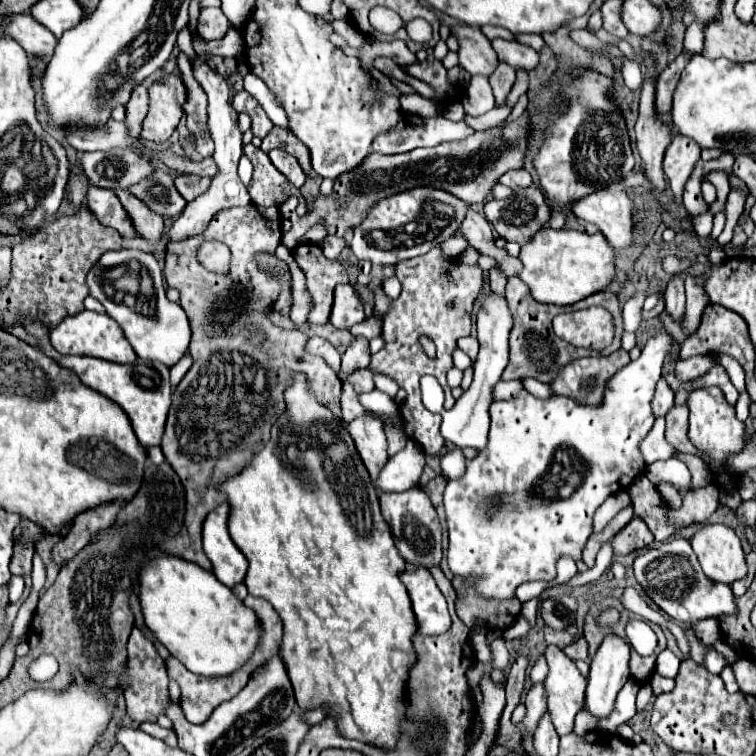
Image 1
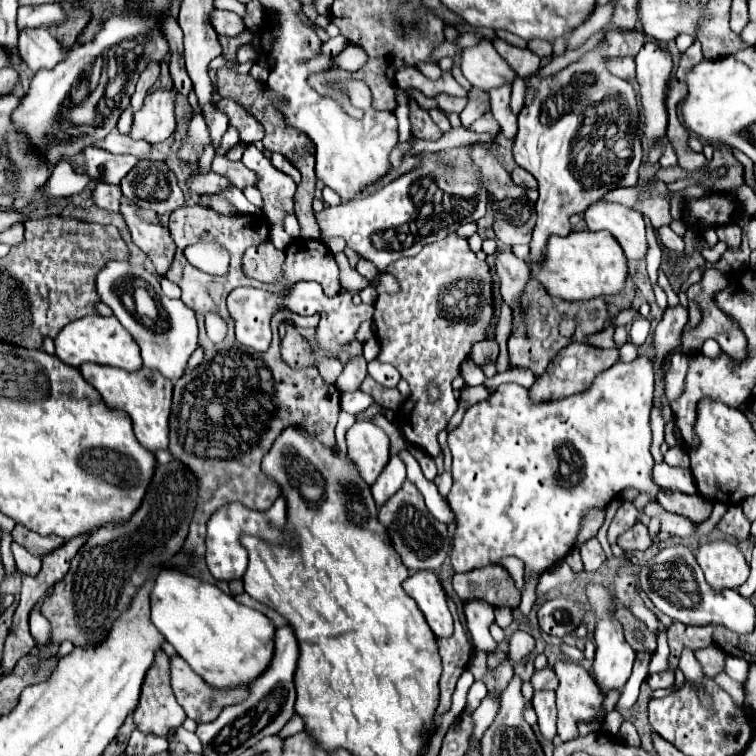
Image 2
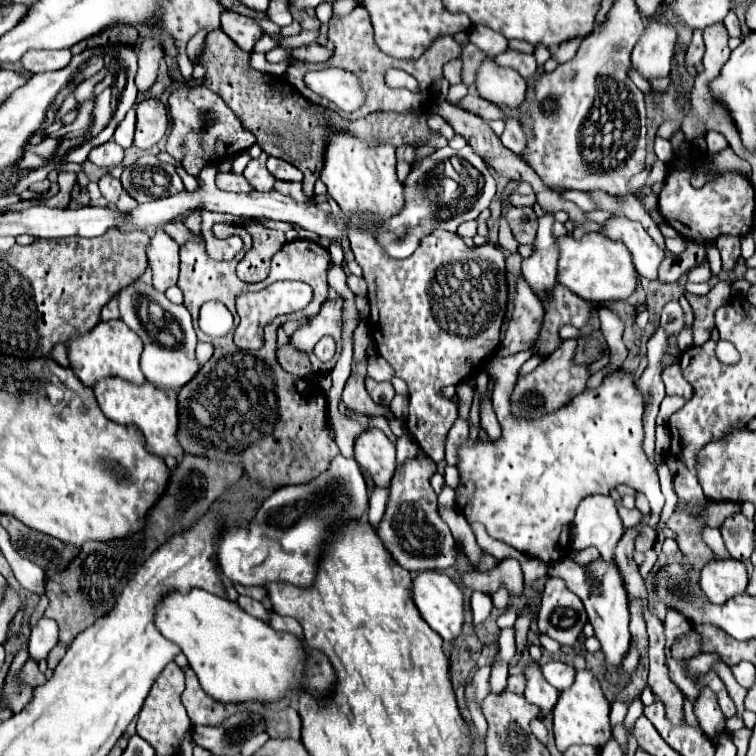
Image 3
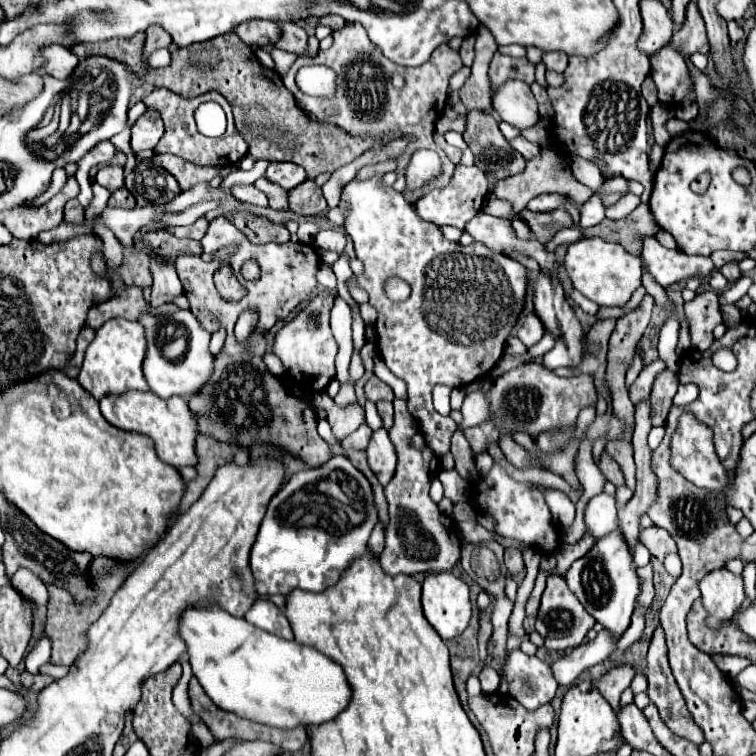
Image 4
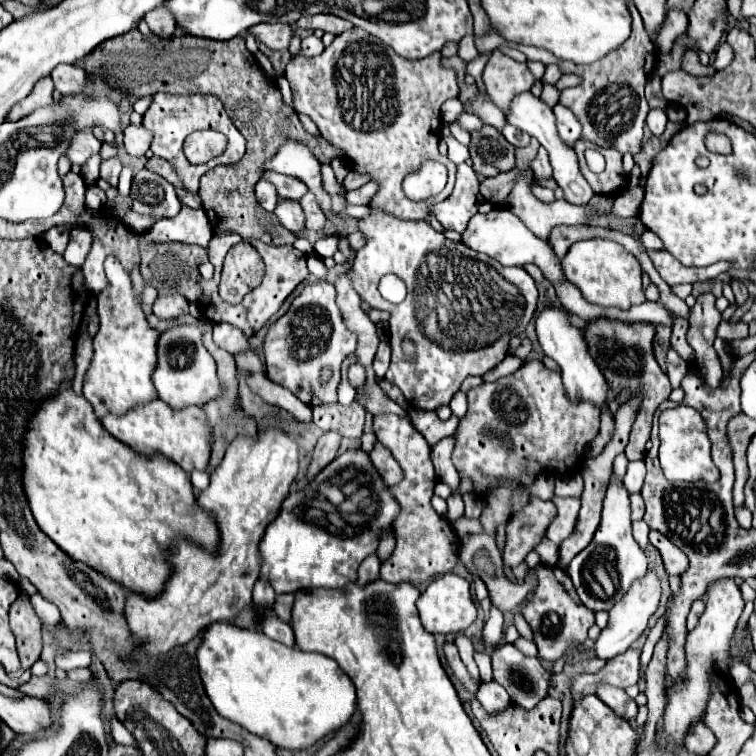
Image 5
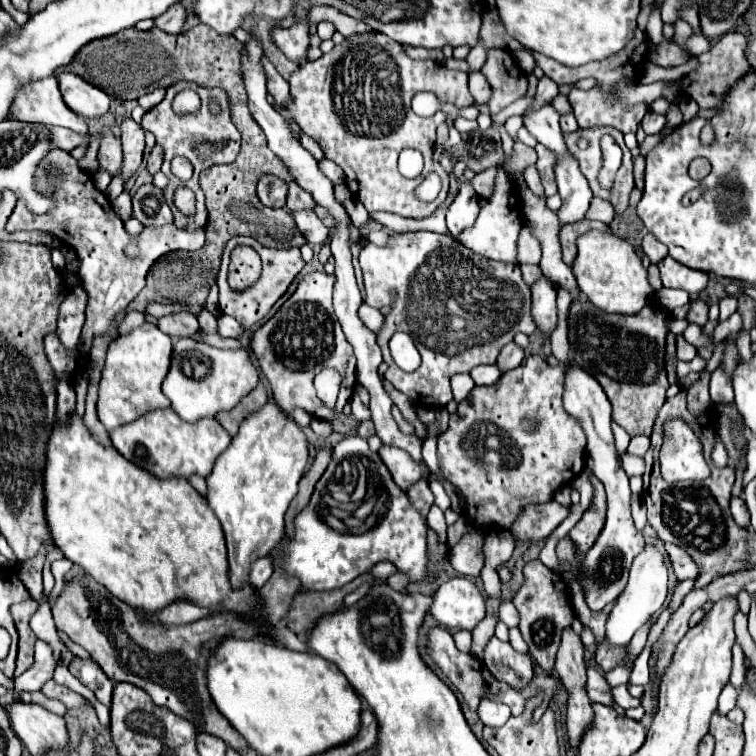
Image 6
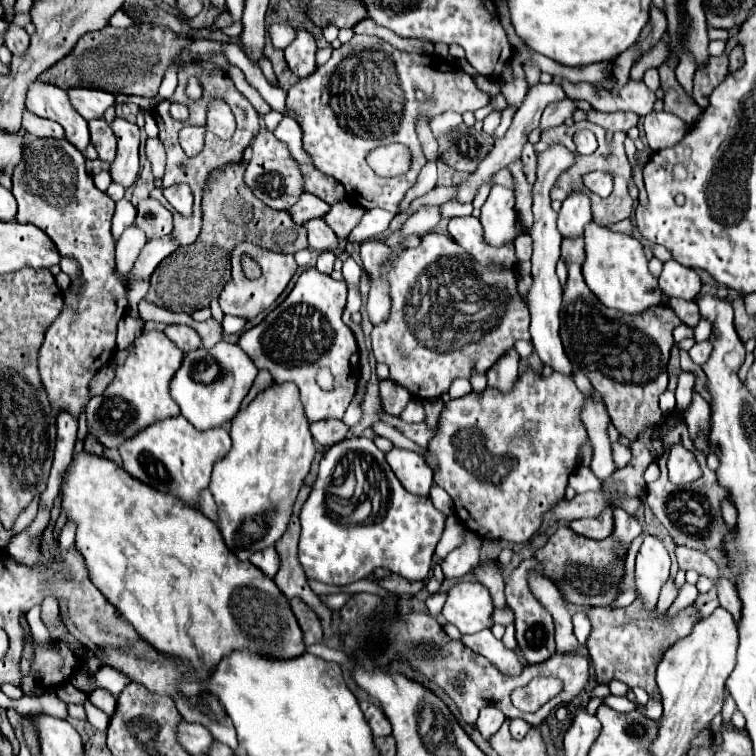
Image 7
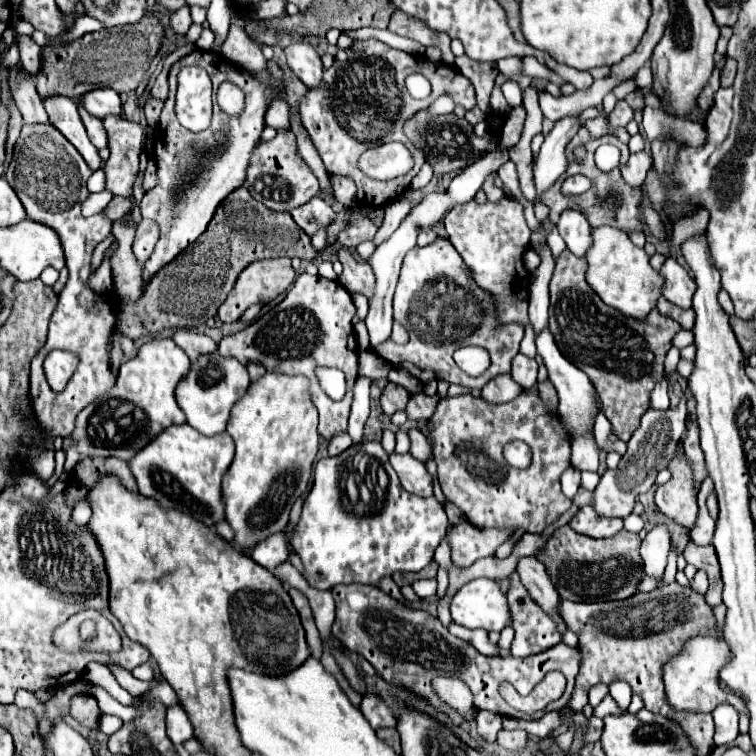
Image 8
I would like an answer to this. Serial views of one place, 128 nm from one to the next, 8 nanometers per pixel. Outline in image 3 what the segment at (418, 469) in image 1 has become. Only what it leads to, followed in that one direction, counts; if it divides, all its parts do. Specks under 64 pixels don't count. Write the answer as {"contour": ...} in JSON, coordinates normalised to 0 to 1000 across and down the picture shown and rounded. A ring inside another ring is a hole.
{"contour":[[[540,574],[526,579],[524,585],[524,615],[529,616],[536,608],[550,604],[553,595],[553,586]],[[497,646],[489,653],[489,675],[487,675],[487,690],[500,701],[500,690],[508,683],[511,675],[511,664],[513,664],[513,646]]]}

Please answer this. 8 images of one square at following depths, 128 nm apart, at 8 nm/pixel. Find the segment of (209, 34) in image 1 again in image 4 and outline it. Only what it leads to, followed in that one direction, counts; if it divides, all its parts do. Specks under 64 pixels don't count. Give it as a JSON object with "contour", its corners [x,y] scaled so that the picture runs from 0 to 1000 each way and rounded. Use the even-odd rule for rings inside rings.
{"contour":[[[331,26],[331,29],[323,29],[310,42],[331,63],[349,63],[349,61],[365,58],[368,50],[373,48],[370,34],[364,29],[352,29],[352,26]]]}

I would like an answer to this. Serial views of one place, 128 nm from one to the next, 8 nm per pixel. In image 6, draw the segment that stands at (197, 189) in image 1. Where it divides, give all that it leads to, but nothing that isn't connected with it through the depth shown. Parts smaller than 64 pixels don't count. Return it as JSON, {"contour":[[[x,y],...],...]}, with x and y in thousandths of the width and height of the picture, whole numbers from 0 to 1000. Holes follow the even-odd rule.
{"contour":[[[352,230],[341,238],[341,262],[349,272],[357,275],[376,275],[378,272],[381,243],[360,230]]]}

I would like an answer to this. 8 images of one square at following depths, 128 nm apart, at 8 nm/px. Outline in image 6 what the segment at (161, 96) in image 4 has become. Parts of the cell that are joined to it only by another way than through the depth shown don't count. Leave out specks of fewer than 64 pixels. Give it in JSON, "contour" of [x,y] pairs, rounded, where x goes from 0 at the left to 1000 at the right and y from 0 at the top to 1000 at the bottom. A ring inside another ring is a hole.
{"contour":[[[233,108],[230,114],[222,116],[220,130],[217,130],[209,140],[204,140],[201,146],[196,146],[196,148],[190,151],[190,156],[188,156],[188,169],[198,172],[198,175],[206,180],[206,188],[217,196],[214,228],[217,228],[220,235],[222,235],[222,246],[220,246],[214,254],[217,254],[217,262],[222,265],[222,270],[228,270],[225,275],[228,275],[228,283],[230,283],[230,296],[233,296],[233,299],[241,299],[241,302],[246,302],[246,304],[265,304],[265,302],[270,302],[275,283],[272,283],[271,259],[263,245],[265,228],[272,225],[272,222],[278,222],[278,220],[283,220],[283,217],[302,217],[302,214],[310,214],[312,206],[315,206],[315,198],[317,198],[317,175],[315,175],[315,169],[312,169],[312,167],[307,164],[307,159],[304,159],[304,135],[302,135],[302,124],[299,124],[294,116],[272,119],[272,116],[267,116],[267,114],[262,114],[262,111],[254,111],[254,108]],[[243,116],[259,119],[259,122],[265,124],[267,140],[265,140],[265,146],[257,148],[257,151],[235,153],[235,151],[228,148],[228,132],[230,132],[230,127],[233,127],[238,119],[243,119]],[[278,127],[286,127],[288,135],[291,135],[294,148],[291,148],[288,153],[280,153],[278,146],[275,146],[275,130],[278,130]],[[265,188],[278,188],[278,190],[299,188],[299,190],[296,190],[294,198],[288,198],[288,201],[278,204],[275,209],[267,209],[267,212],[265,212],[265,206],[259,206],[259,193],[262,193]],[[230,206],[246,206],[246,209],[254,214],[254,220],[257,220],[257,233],[254,233],[249,241],[238,241],[233,233],[228,233],[228,228],[225,228],[225,214],[228,214]],[[241,243],[246,243],[246,246],[249,246],[251,251],[257,251],[257,257],[259,257],[259,275],[262,275],[262,280],[259,280],[254,288],[246,288],[246,286],[230,272],[230,267],[228,267],[230,251],[233,251],[235,246],[241,246]]]}

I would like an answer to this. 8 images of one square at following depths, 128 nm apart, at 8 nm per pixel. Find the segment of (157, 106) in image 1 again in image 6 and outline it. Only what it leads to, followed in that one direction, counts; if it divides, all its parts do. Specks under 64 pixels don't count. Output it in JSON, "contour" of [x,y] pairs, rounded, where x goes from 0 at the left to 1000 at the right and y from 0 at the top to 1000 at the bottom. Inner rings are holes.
{"contour":[[[164,156],[159,164],[159,172],[161,172],[159,183],[161,183],[164,212],[161,212],[161,225],[148,233],[148,241],[143,251],[138,254],[146,265],[151,265],[164,251],[167,241],[180,230],[188,214],[188,201],[190,201],[190,175],[185,164],[180,164],[175,156]]]}

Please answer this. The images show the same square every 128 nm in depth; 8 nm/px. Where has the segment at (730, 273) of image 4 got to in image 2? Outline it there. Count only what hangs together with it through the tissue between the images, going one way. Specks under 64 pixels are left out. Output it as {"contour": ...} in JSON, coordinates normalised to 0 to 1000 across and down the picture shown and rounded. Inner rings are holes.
{"contour":[[[963,296],[963,299],[950,299],[947,310],[955,320],[960,320],[963,328],[976,328],[981,320],[981,304],[976,296]]]}

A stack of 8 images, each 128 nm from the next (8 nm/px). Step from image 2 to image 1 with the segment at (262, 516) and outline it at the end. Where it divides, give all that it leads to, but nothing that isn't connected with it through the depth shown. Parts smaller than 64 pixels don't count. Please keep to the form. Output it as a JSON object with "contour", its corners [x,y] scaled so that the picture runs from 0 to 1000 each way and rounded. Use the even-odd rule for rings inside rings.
{"contour":[[[302,664],[283,672],[270,690],[267,709],[270,709],[270,730],[280,743],[283,762],[294,772],[307,778],[310,772],[323,767],[328,741],[312,725],[312,720],[302,706],[302,683],[304,683]]]}

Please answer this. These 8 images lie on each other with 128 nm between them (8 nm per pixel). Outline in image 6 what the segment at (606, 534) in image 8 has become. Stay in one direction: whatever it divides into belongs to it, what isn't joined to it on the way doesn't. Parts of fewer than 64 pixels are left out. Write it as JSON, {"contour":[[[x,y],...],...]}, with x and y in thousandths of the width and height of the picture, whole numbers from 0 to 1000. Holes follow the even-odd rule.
{"contour":[[[788,638],[786,643],[788,643],[788,653],[786,653],[780,672],[772,677],[767,690],[754,701],[754,712],[762,717],[765,730],[775,730],[775,728],[780,728],[780,722],[786,722],[786,717],[788,717],[788,712],[796,704],[796,696],[802,690],[799,643],[794,638]]]}

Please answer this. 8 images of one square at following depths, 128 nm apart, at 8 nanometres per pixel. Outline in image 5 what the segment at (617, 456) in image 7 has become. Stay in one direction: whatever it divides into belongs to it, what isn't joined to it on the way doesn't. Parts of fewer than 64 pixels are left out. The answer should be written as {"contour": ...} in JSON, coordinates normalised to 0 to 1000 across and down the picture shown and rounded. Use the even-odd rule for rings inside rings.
{"contour":[[[841,608],[841,611],[831,611],[831,622],[825,627],[825,643],[833,653],[847,651],[849,640],[852,640],[852,630],[854,630],[854,616],[852,608]]]}

